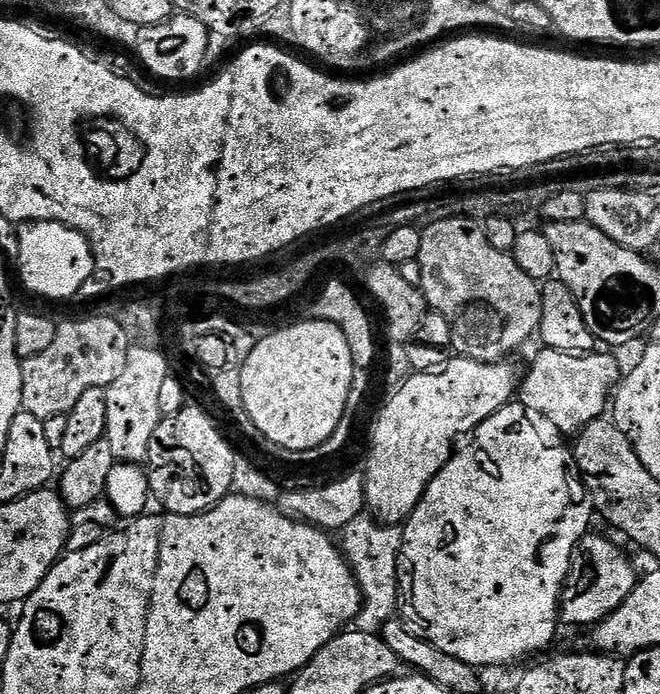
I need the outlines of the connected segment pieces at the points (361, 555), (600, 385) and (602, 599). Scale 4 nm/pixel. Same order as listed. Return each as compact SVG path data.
M360 513L353 522L341 529L340 548L353 568L359 582L362 609L354 621L357 631L379 633L386 621L393 619L400 608L402 584L398 580L398 564L402 562L404 530L401 525L385 524Z
M541 347L540 353L532 360L528 373L523 373L522 383L518 388L518 400L530 410L538 410L538 414L548 421L557 433L572 432L579 434L590 422L601 419L605 415L604 407L609 407L610 397L622 379L622 368L612 356L596 350L591 354L577 354L574 352L559 352L553 348Z
M589 534L581 540L572 555L568 581L562 593L562 620L568 624L595 626L605 620L634 590L638 571L632 560L612 540L604 536Z

